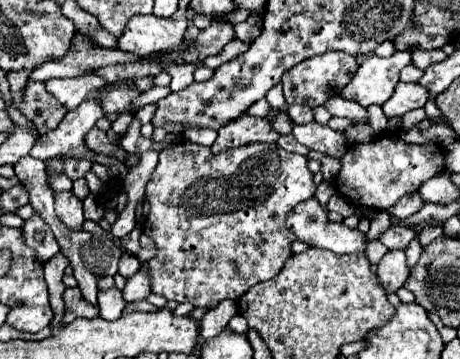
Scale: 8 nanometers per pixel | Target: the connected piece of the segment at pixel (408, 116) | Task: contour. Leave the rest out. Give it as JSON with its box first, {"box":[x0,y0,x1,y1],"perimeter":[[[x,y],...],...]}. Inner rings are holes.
{"box":[401,108,426,130],"perimeter":[[[417,108],[411,110],[404,114],[401,118],[402,128],[404,130],[409,130],[415,128],[417,124],[426,118],[426,113],[424,108]]]}

